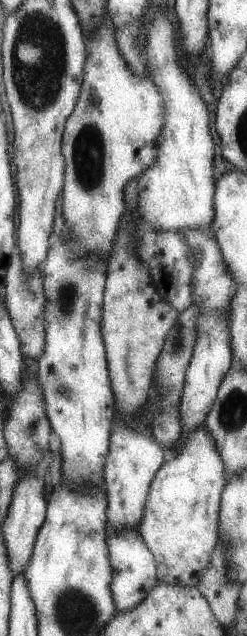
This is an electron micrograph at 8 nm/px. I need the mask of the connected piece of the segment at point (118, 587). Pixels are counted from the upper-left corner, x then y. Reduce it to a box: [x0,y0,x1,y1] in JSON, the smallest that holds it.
[106,528,157,611]

